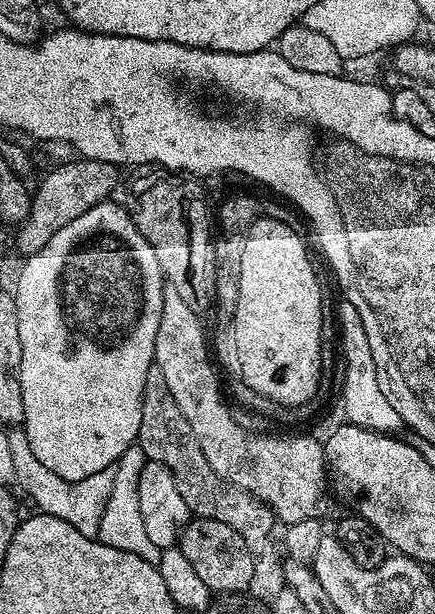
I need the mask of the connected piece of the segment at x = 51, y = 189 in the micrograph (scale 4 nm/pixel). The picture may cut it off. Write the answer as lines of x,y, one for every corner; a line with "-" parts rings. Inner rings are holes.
75,157
72,163
63,163
60,167
53,168
40,181
39,188
33,191
31,211
26,219
18,224
20,256
26,257
37,253
43,248
45,241
49,241
49,237
57,233
57,229
69,225
69,221
85,213
85,209
104,202
119,179
115,171
118,171
116,164
82,157

